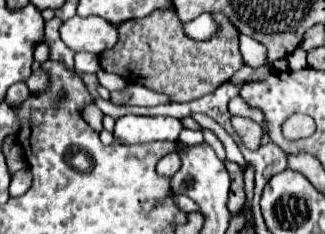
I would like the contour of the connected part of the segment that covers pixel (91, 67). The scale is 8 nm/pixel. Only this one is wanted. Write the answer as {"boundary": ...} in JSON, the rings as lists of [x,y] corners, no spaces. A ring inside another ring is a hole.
{"boundary":[[[75,53],[75,69],[83,73],[95,73],[99,71],[99,57],[93,53]]]}

